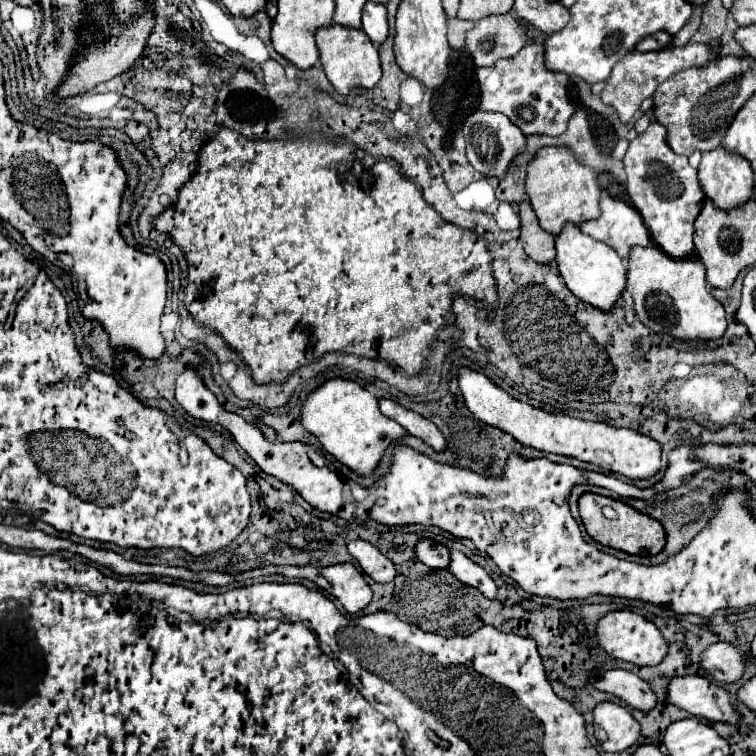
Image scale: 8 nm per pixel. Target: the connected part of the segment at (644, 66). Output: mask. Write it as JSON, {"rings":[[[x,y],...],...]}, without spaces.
{"rings":[[[686,44],[682,48],[672,48],[672,50],[660,50],[660,52],[632,52],[626,54],[610,72],[610,78],[606,80],[606,86],[600,94],[602,102],[608,106],[614,106],[620,122],[628,124],[632,120],[632,114],[638,110],[638,106],[654,94],[654,90],[674,74],[674,70],[684,70],[686,66],[702,66],[702,62],[708,62],[714,58],[712,50],[706,44]]]}

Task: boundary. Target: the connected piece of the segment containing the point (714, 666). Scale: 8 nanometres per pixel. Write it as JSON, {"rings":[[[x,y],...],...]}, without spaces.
{"rings":[[[718,642],[718,644],[712,644],[702,654],[702,666],[716,682],[726,684],[742,678],[746,670],[746,660],[744,660],[744,654],[734,644]]]}

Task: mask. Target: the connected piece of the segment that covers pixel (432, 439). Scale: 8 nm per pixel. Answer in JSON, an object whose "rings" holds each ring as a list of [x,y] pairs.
{"rings":[[[386,398],[380,400],[380,410],[382,410],[388,418],[392,418],[392,420],[396,420],[400,426],[404,426],[412,436],[422,438],[426,444],[430,444],[436,452],[438,452],[438,450],[446,450],[446,438],[444,438],[444,434],[442,434],[442,432],[436,428],[436,424],[430,422],[428,418],[424,418],[424,416],[412,412],[412,410],[406,410],[406,408],[402,408],[400,404],[396,404],[396,402],[392,402],[392,400],[386,400]]]}

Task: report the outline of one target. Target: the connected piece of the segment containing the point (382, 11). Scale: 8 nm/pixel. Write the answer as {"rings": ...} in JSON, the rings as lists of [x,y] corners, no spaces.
{"rings":[[[368,2],[362,14],[362,30],[374,44],[382,44],[388,38],[386,6],[374,6],[374,2]]]}

